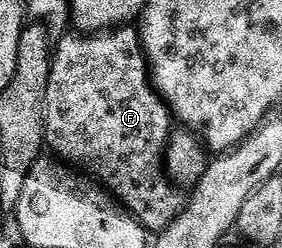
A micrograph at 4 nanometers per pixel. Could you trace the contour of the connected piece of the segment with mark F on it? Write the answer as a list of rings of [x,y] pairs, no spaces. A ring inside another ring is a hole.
[[[124,24],[102,32],[68,32],[58,39],[45,96],[43,132],[56,159],[98,180],[145,229],[162,232],[183,211],[184,191],[167,177],[163,159],[173,133],[173,115],[151,85],[138,29]]]

